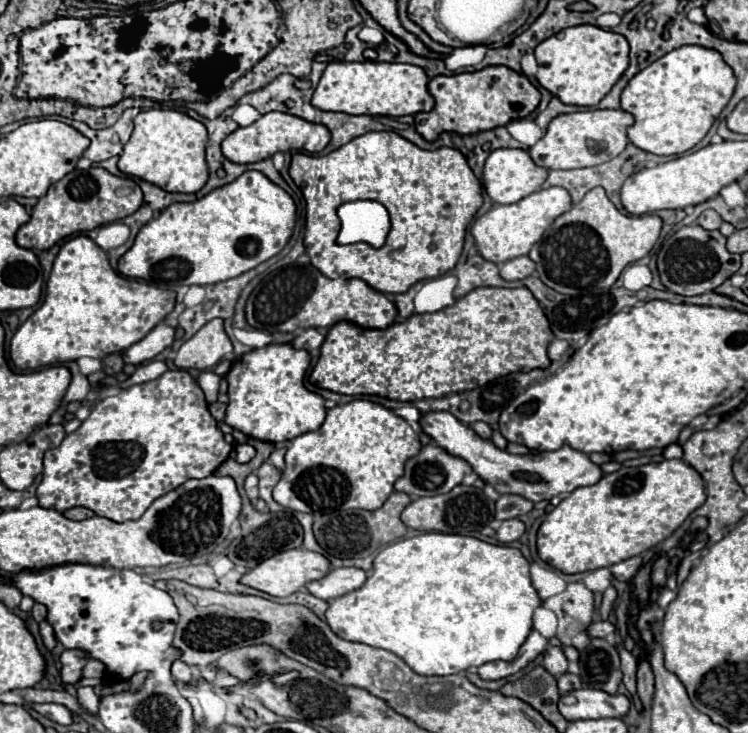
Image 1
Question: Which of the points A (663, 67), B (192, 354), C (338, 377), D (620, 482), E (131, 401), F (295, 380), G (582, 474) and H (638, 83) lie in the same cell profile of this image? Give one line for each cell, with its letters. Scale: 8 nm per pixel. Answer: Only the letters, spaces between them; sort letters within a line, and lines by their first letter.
A H
B
C
D
E
F
G

